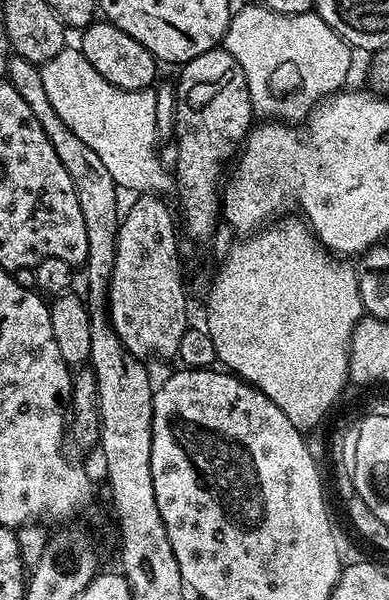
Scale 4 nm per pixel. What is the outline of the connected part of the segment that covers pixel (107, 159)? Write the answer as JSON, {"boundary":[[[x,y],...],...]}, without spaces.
{"boundary":[[[66,48],[41,66],[43,89],[47,92],[47,100],[51,100],[51,108],[59,112],[59,120],[71,128],[91,152],[99,155],[99,160],[117,180],[118,187],[134,192],[165,192],[170,189],[171,176],[161,167],[157,159],[159,143],[156,138],[155,100],[156,92],[148,90],[128,90],[111,84],[111,80],[103,80],[95,68],[91,68],[91,60],[83,56],[80,49]]]}

